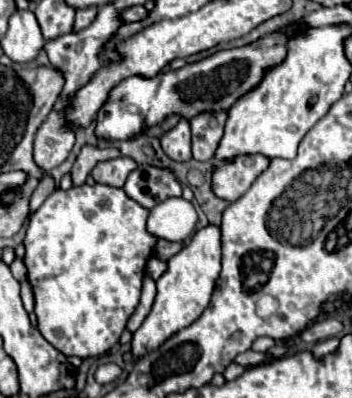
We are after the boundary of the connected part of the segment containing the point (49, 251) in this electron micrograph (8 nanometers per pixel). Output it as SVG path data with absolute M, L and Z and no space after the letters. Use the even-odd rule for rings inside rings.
M85 184L69 188L67 192L57 188L31 216L23 244L27 250L25 266L35 294L37 328L43 338L65 356L101 356L119 342L129 316L139 304L145 264L157 242L145 228L147 216L149 210L137 206L137 202L127 198L121 188L101 184Z

